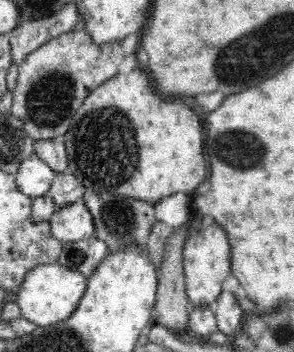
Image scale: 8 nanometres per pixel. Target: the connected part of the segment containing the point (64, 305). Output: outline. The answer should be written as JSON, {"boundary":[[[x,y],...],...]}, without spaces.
{"boundary":[[[58,262],[52,265],[38,265],[28,273],[23,287],[16,293],[16,302],[20,306],[22,317],[40,327],[53,327],[62,321],[68,321],[68,317],[72,317],[86,293],[88,279],[83,273]]]}

